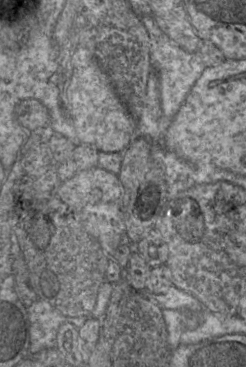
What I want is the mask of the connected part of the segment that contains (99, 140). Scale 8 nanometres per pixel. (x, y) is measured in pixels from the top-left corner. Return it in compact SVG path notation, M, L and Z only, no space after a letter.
M78 46L72 55L72 75L69 82L62 84L63 101L67 115L71 118L79 143L90 144L98 151L120 152L129 147L136 138L136 118L119 98L115 89L94 54L87 48Z

